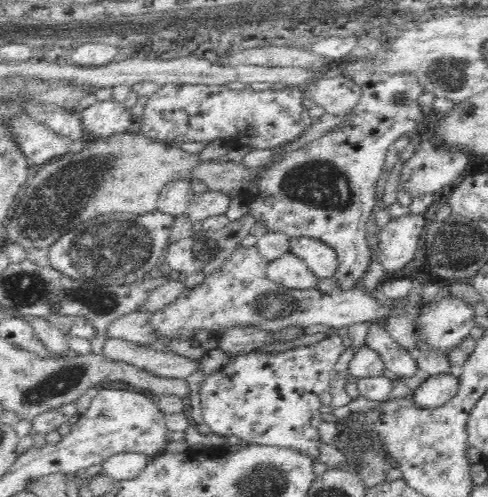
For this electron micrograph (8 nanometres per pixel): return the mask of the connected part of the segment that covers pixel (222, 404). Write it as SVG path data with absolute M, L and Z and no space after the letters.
M330 335L309 346L299 346L272 354L260 354L257 350L240 354L220 372L210 374L203 382L200 393L202 424L207 431L223 436L238 436L245 444L258 443L294 447L315 458L315 446L320 442L317 426L321 422L319 395L329 390L332 370L338 357L345 350L342 337Z

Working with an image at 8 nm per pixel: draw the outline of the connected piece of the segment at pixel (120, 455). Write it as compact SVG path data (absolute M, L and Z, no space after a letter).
M117 452L101 462L101 472L114 480L134 478L144 468L150 457L143 452Z

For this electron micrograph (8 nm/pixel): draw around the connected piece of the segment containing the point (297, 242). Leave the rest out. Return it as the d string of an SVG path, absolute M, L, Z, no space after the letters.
M308 236L290 239L289 253L304 261L318 279L333 278L336 274L336 254L320 240Z

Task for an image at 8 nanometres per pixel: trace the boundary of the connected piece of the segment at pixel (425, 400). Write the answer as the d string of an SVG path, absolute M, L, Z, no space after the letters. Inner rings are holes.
M457 373L455 375L446 377L441 374L441 376L429 377L424 380L413 393L411 403L423 411L431 411L443 405L456 393Z

